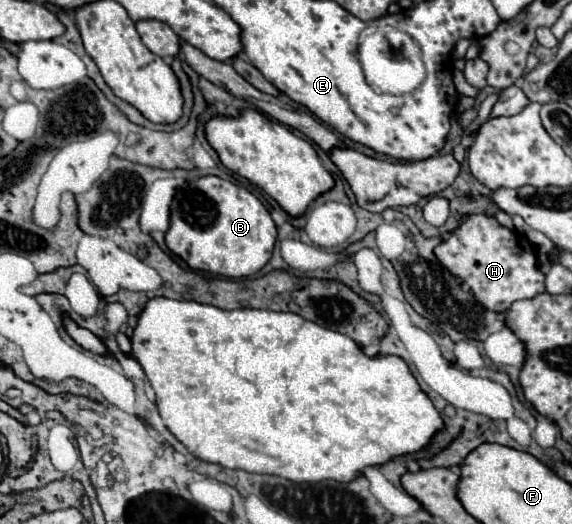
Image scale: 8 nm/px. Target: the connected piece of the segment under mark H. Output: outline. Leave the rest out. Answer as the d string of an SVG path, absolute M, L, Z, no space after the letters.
M479 214L465 216L463 224L435 248L439 262L469 284L475 298L489 310L505 314L513 302L533 298L543 292L545 276L537 268L535 250L523 244L517 232L503 228L495 218Z

